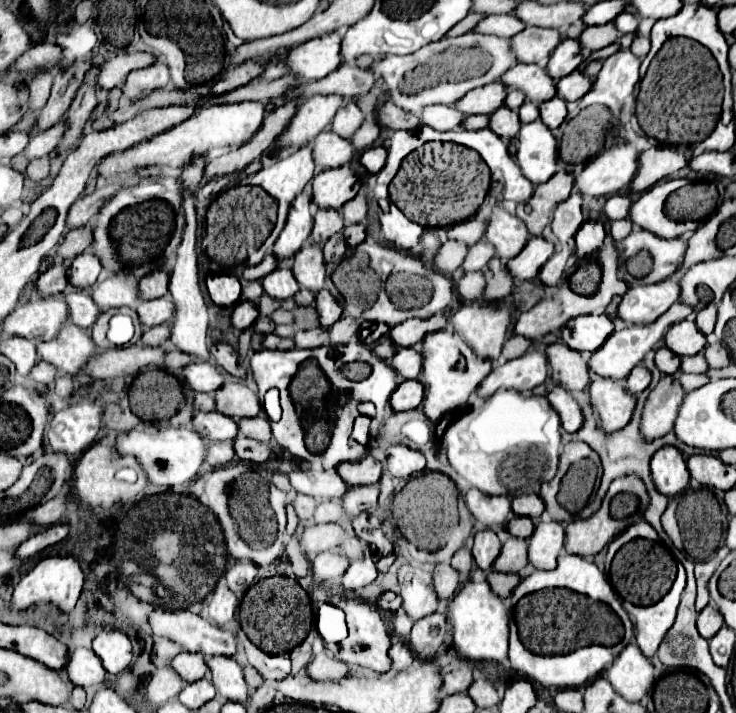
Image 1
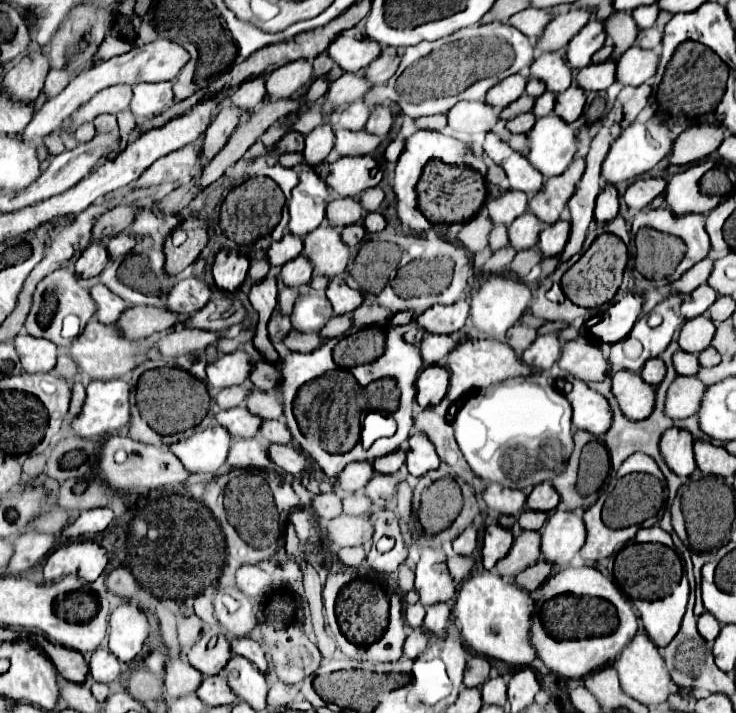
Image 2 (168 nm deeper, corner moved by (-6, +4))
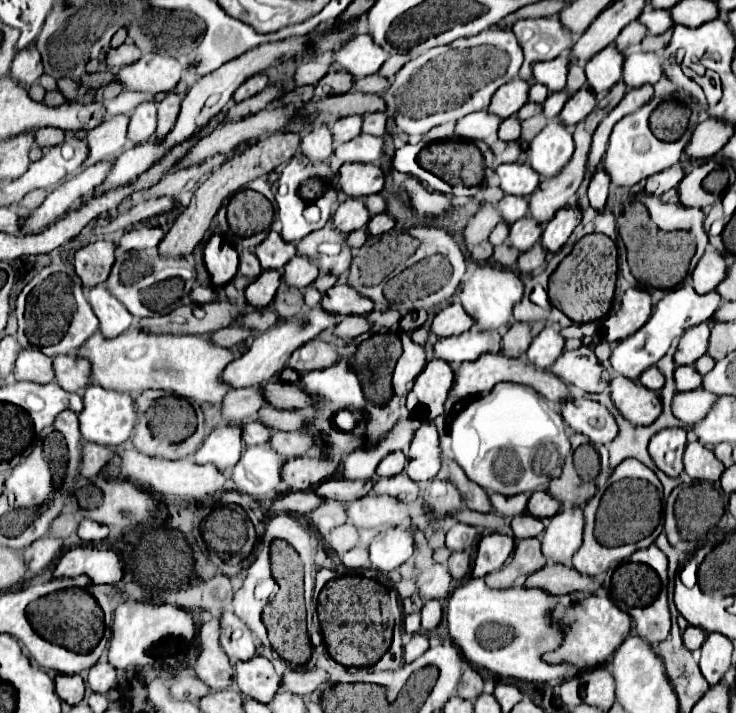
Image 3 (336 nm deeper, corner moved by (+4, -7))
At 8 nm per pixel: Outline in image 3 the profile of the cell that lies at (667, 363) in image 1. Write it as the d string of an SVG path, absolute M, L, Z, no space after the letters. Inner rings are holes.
M678 366L674 372L674 380L678 392L690 392L702 386L702 376L696 372L694 366Z

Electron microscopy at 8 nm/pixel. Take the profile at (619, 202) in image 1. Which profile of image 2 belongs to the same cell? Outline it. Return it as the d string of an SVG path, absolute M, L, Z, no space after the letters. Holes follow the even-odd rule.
M638 179L634 181L626 193L624 193L624 201L630 209L640 211L642 207L648 207L648 203L658 197L666 187L664 179Z

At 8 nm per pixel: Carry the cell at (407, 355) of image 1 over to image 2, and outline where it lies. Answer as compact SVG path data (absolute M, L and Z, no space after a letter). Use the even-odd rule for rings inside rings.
M426 333L420 343L420 355L422 355L424 367L442 363L442 359L452 351L452 347L460 343L462 337L464 337L462 333L454 333L454 335L428 335Z

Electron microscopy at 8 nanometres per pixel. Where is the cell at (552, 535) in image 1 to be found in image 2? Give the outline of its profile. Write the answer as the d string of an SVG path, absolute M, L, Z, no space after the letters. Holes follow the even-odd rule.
M550 511L542 527L542 555L554 571L566 569L584 545L584 523L578 511Z

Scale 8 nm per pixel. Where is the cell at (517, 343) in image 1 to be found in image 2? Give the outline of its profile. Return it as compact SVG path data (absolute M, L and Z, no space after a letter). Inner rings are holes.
M514 325L512 329L508 329L508 335L506 335L506 341L508 345L520 355L524 349L528 349L532 345L532 341L536 339L536 329L532 327L526 327L526 325Z

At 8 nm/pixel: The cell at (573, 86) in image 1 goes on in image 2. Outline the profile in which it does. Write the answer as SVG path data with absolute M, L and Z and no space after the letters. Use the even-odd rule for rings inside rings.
M604 61L600 65L588 65L578 71L576 75L576 85L584 91L606 91L614 83L616 75L616 63L614 61Z

